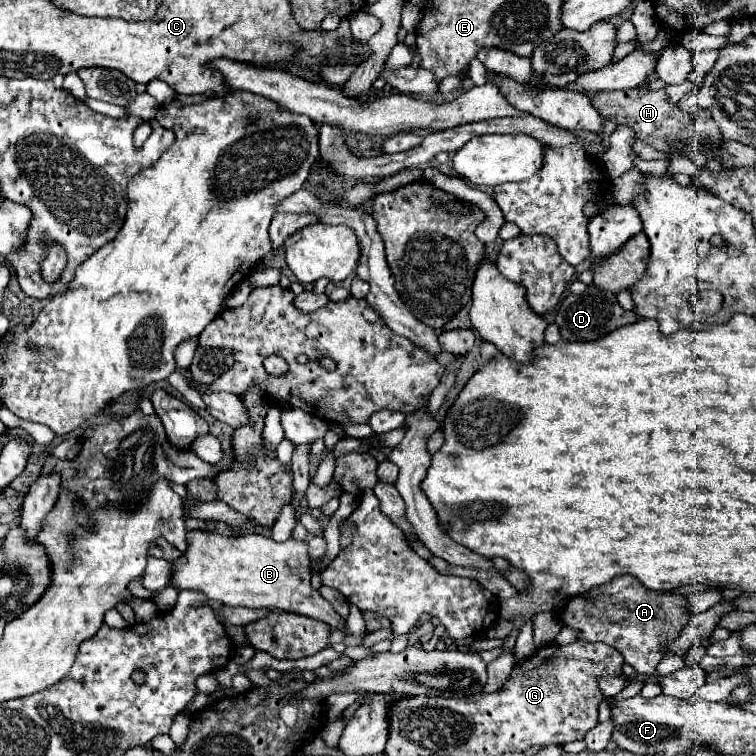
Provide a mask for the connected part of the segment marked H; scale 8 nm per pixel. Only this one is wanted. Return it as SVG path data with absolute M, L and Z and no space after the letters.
M639 85L635 89L623 89L623 91L603 91L595 93L591 99L593 107L599 111L603 119L613 119L619 125L627 125L635 131L637 139L645 141L647 145L655 147L657 151L663 151L669 157L691 157L693 151L699 151L703 155L711 155L713 147L719 147L723 143L723 135L719 133L719 127L713 123L709 111L699 111L693 119L677 105L671 105L665 91L645 91L645 85Z

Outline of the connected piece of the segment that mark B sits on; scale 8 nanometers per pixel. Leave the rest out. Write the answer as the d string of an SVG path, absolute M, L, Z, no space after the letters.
M193 529L193 531L187 531L187 549L183 551L183 555L179 559L173 561L173 571L171 571L169 583L171 583L171 587L177 587L177 589L199 591L207 599L219 601L223 605L251 607L251 609L273 607L273 609L293 611L293 613L299 613L299 615L307 615L307 617L325 621L331 627L331 631L340 629L344 632L345 647L359 647L367 631L357 637L348 634L347 622L339 617L339 613L335 613L335 609L329 605L329 601L325 601L319 595L319 591L315 591L311 587L309 567L311 567L311 559L307 555L307 543L305 541L289 539L289 541L277 543L271 537L265 537L261 533L245 533L245 535L237 535L237 537L227 537L227 535L219 535L219 533L211 533L211 531Z

